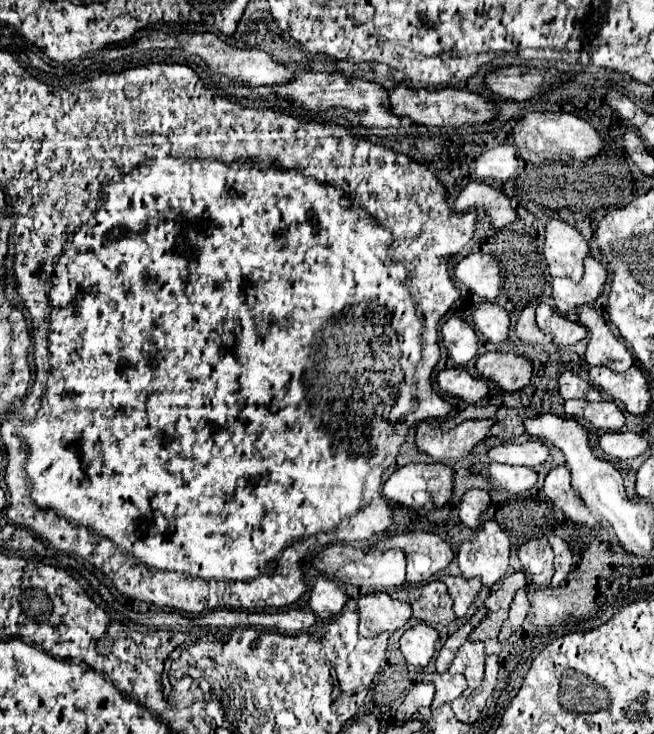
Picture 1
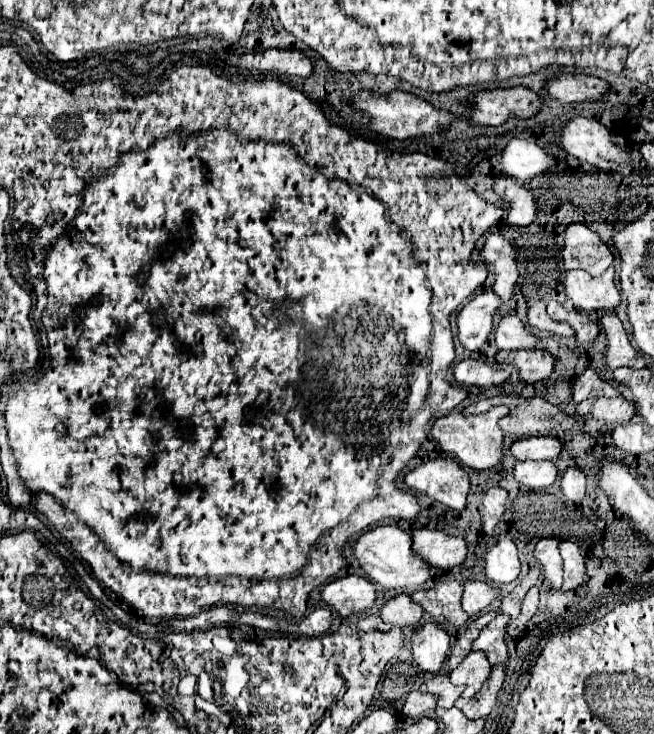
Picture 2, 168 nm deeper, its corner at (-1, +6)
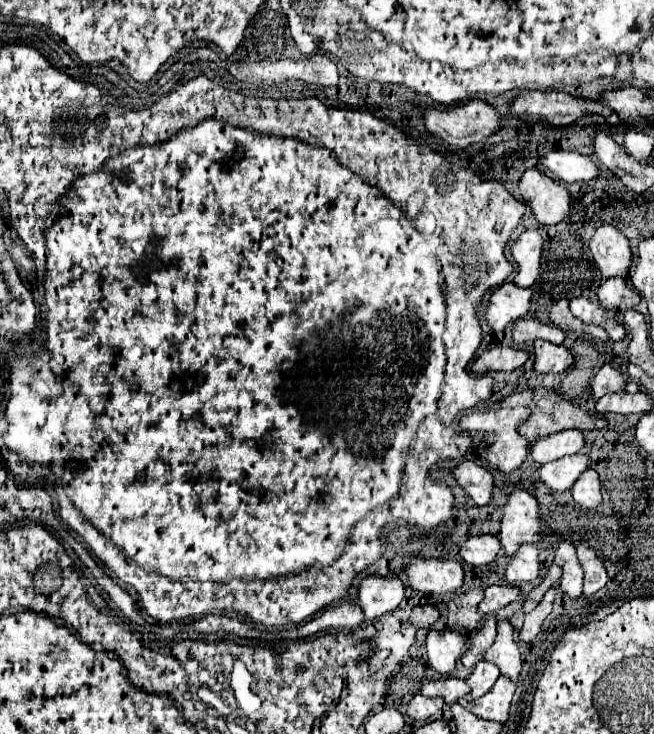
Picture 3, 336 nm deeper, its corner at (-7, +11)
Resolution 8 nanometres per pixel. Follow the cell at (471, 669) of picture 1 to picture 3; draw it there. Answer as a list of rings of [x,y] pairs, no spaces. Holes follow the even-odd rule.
[[[480,661],[480,663],[472,669],[470,677],[466,679],[466,683],[468,683],[470,689],[472,689],[470,695],[466,695],[466,701],[474,701],[474,699],[486,695],[486,693],[494,687],[494,683],[496,683],[498,677],[500,677],[500,673],[498,673],[496,665],[486,663],[486,661]]]

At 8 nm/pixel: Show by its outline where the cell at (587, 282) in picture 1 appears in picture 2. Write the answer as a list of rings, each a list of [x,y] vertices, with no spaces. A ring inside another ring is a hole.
[[[614,266],[602,276],[592,276],[586,270],[570,270],[564,280],[564,294],[574,310],[582,312],[608,312],[620,302],[614,286]]]

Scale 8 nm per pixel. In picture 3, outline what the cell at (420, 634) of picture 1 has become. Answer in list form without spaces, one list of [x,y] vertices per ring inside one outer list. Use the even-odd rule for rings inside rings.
[[[432,629],[426,637],[426,647],[428,647],[428,661],[430,665],[446,675],[456,667],[458,657],[464,653],[466,639],[452,631],[452,629]]]

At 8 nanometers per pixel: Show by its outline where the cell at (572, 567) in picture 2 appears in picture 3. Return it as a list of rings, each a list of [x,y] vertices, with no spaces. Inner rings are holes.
[[[578,543],[576,551],[578,551],[578,559],[584,567],[584,597],[590,597],[608,583],[606,567],[604,567],[604,561],[590,547]]]

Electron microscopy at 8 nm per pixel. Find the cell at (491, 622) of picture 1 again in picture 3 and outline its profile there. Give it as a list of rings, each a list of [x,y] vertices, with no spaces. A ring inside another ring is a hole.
[[[500,621],[498,637],[494,645],[486,651],[484,659],[488,663],[494,663],[502,675],[506,675],[510,681],[516,681],[520,671],[522,671],[522,659],[518,645],[514,641],[514,629],[508,621]]]

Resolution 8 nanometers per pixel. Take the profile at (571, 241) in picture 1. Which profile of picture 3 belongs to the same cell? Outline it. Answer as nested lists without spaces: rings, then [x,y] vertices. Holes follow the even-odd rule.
[[[598,227],[590,241],[590,251],[594,255],[594,265],[598,267],[604,279],[628,273],[632,261],[630,241],[616,227]]]

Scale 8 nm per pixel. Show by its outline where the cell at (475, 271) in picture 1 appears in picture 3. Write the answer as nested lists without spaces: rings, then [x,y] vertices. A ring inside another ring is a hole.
[[[528,229],[520,235],[520,239],[512,247],[514,257],[514,277],[512,281],[522,287],[532,287],[540,273],[540,259],[542,259],[542,235],[538,229]]]

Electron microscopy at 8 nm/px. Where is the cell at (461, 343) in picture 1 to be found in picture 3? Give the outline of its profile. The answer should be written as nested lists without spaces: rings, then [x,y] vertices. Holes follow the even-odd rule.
[[[504,283],[498,287],[492,297],[486,311],[486,319],[492,327],[492,331],[504,331],[506,325],[518,321],[530,311],[532,303],[532,289],[518,287],[514,283]]]

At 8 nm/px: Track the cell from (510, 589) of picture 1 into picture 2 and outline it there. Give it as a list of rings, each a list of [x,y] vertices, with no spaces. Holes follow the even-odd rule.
[[[532,568],[532,570],[516,584],[516,588],[500,600],[500,610],[502,610],[504,614],[508,614],[510,618],[516,618],[516,616],[520,614],[520,606],[522,606],[522,600],[524,600],[524,596],[526,596],[528,588],[534,586],[536,580],[538,580],[538,568]]]

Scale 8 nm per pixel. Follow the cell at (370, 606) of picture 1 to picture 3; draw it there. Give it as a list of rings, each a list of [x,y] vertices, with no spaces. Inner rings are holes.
[[[422,605],[420,607],[414,607],[412,609],[412,615],[410,615],[410,623],[416,625],[416,627],[432,627],[440,617],[440,611],[436,611],[434,605]]]

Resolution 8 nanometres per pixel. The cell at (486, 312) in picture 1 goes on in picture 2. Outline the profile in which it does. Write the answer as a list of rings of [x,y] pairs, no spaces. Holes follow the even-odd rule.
[[[506,314],[500,318],[496,328],[496,346],[500,350],[522,350],[532,348],[538,342],[534,334],[530,334],[518,316]]]

